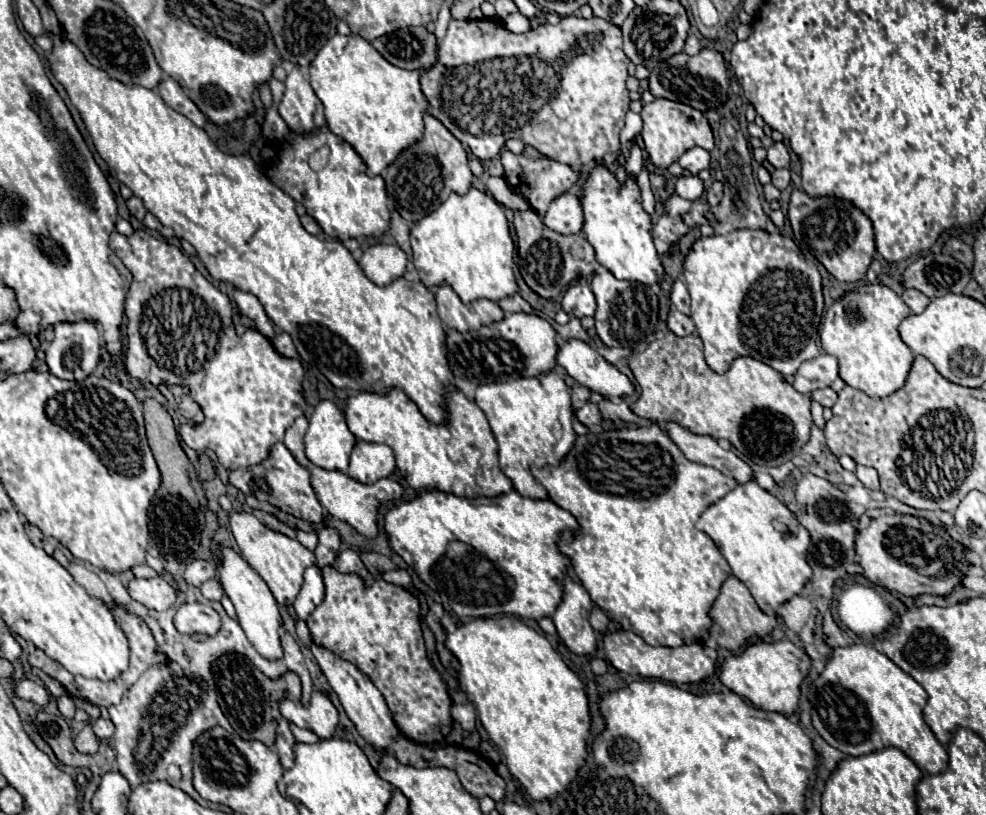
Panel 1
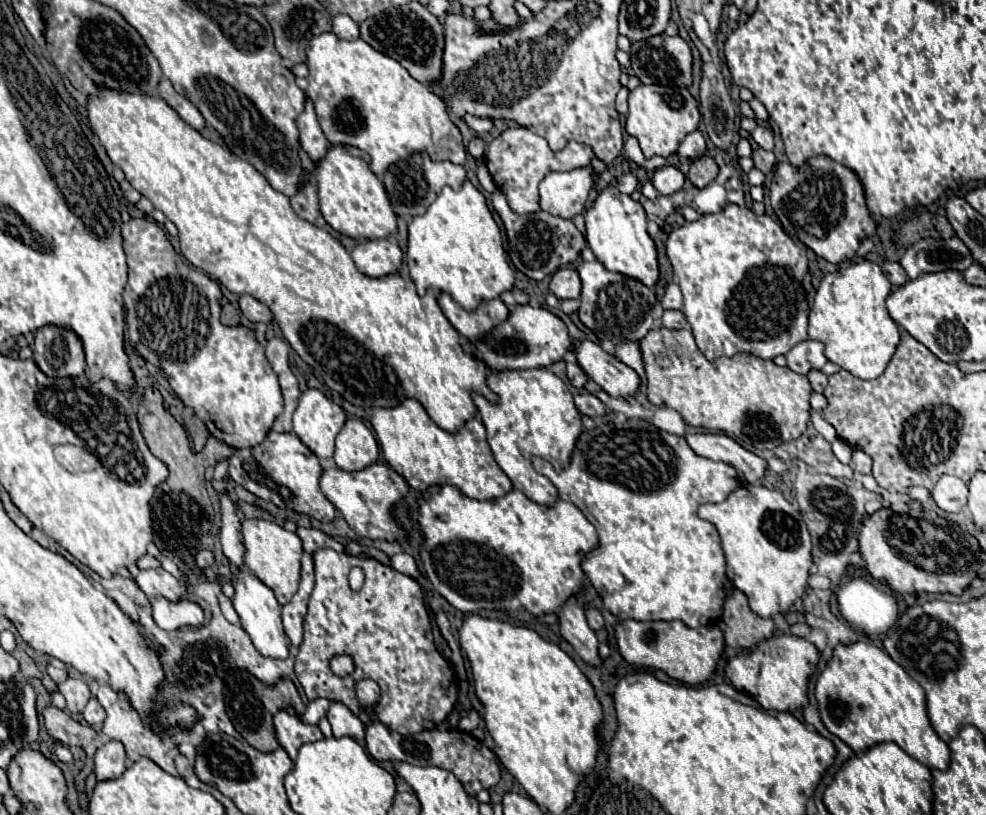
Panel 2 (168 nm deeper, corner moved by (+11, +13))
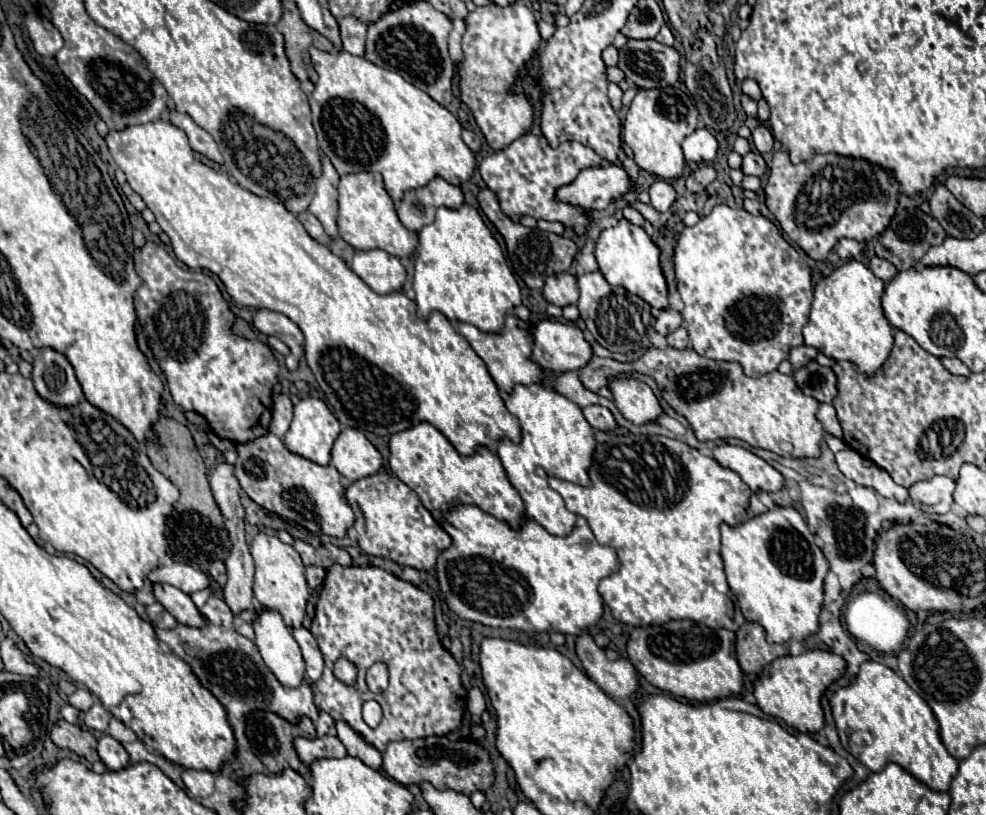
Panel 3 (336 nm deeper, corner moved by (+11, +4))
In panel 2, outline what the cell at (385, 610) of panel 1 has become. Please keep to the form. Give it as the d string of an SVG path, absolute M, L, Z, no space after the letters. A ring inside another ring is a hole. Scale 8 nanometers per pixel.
M319 549L313 553L313 559L315 559L317 581L315 581L315 589L309 599L309 611L303 623L305 639L295 659L295 673L305 689L307 699L313 701L317 697L325 697L329 701L339 701L347 705L363 723L369 723L369 719L377 719L379 723L385 723L389 729L401 735L421 733L425 729L433 729L439 723L443 723L457 701L459 687L451 665L437 651L433 643L431 619L429 619L427 605L423 601L421 585L415 579L395 571L393 567L387 567L369 557L353 557L349 553L337 553L333 549ZM351 567L361 567L365 573L365 583L359 591L353 591L349 587L347 577ZM343 653L355 659L355 673L349 677L337 677L329 669L329 659L333 655L343 655ZM361 679L373 679L381 687L381 699L377 701L377 707L373 707L371 713L363 713L357 703L357 695L353 695L353 687Z

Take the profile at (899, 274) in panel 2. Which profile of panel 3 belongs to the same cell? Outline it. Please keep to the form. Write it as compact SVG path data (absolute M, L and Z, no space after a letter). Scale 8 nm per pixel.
M877 256L871 260L869 268L871 268L873 274L875 274L877 278L881 278L883 282L889 282L889 280L893 280L893 278L897 276L897 268L895 268L891 262L881 260L881 258L877 258Z

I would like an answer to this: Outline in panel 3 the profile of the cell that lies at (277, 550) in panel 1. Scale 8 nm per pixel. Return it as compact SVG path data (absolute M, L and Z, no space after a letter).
M259 532L251 542L251 556L255 560L255 584L253 592L261 606L277 610L289 628L299 628L305 616L305 606L309 600L309 586L305 582L305 566L297 554L297 550L277 536L269 536Z

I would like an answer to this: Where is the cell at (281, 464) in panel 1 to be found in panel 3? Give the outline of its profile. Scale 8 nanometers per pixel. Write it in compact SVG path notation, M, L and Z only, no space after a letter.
M271 432L261 436L261 440L253 440L253 444L237 446L235 476L253 502L281 518L301 524L313 534L343 538L353 526L353 510L343 500L345 488L337 468L331 464L319 466L295 452L289 452Z

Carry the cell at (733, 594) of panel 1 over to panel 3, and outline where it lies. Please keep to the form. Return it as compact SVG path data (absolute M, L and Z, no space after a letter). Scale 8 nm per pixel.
M757 622L741 624L741 628L735 634L737 634L735 638L737 662L745 674L757 674L777 656L787 654L783 644L769 644L765 640L765 630Z

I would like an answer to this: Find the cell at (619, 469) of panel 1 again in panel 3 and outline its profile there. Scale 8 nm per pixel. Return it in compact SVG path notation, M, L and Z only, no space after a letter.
M613 434L605 444L597 444L595 456L593 456L593 462L591 462L591 468L589 468L589 478L591 478L591 486L585 488L585 486L579 486L579 484L571 484L571 482L547 476L549 486L563 496L567 510L571 510L573 514L583 516L589 522L597 542L603 544L603 546L609 546L609 548L613 548L617 552L617 558L619 558L619 564L621 564L619 570L615 574L609 574L607 578L603 578L599 582L599 594L605 600L605 604L609 606L613 618L617 622L623 622L623 624L629 624L629 626L663 626L663 624L673 622L673 620L691 620L697 626L737 630L739 624L733 620L735 604L733 604L733 596L731 596L731 590L727 586L727 578L725 578L725 570L723 570L719 524L721 522L741 524L741 520L749 520L749 516L755 516L757 512L765 512L767 510L759 502L757 502L757 508L751 508L753 496L751 496L749 486L743 484L743 480L735 472L731 472L727 468L721 468L713 458L703 456L699 450L687 446L681 440L673 440L673 438L665 438L665 436L643 436L643 434Z

